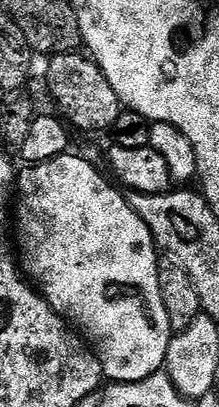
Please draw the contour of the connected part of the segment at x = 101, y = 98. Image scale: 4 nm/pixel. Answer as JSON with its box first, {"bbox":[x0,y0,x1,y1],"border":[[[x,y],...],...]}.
{"bbox":[48,51,123,133],"border":[[[74,51],[50,56],[48,61],[49,93],[57,104],[56,112],[74,130],[82,129],[85,133],[97,133],[100,129],[112,130],[115,119],[119,119],[123,112],[123,106],[119,95],[115,95],[115,87],[107,83],[107,75],[103,75],[92,56]]]}

